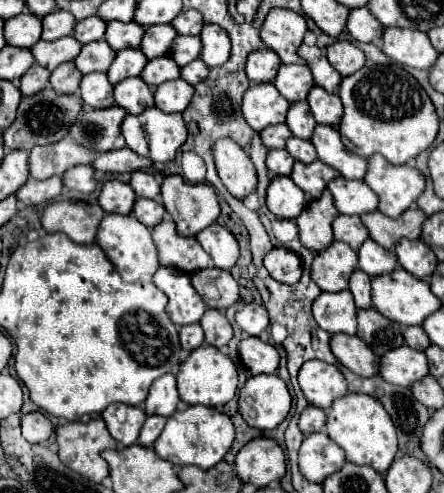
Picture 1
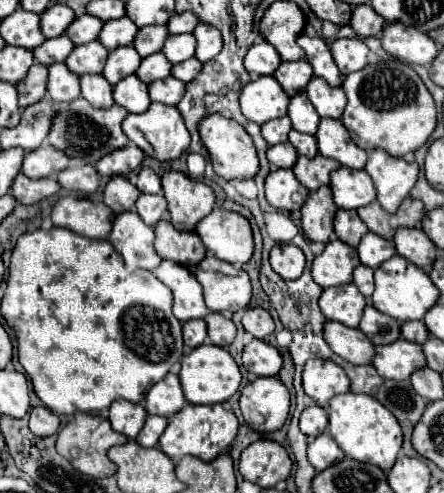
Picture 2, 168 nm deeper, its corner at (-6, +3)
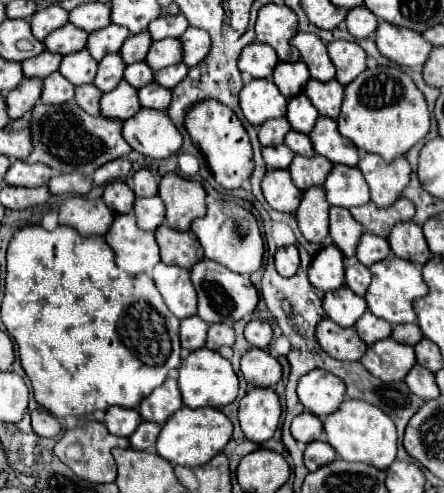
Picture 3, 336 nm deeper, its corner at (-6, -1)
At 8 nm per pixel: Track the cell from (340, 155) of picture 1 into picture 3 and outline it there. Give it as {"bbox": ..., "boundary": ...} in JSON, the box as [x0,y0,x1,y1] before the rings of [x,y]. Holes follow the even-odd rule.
{"bbox":[310,116,358,166],"boundary":[[[320,116],[314,130],[310,132],[310,140],[316,154],[328,158],[332,164],[344,164],[344,166],[358,164],[358,148],[348,138],[342,138],[336,120]]]}

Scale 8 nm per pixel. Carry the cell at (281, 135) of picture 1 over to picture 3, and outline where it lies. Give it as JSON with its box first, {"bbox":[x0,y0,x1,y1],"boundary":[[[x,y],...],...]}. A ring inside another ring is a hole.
{"bbox":[258,118,290,146],"boundary":[[[276,118],[270,122],[264,122],[258,128],[258,138],[262,146],[280,146],[284,144],[284,136],[290,132],[290,124],[286,118]]]}

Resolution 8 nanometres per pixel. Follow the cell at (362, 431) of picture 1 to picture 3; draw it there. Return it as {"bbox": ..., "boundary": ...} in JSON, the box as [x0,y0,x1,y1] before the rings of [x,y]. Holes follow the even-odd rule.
{"bbox":[324,400,398,470],"boundary":[[[344,400],[340,408],[324,420],[324,432],[326,442],[336,450],[338,458],[346,462],[364,462],[378,470],[388,470],[396,460],[398,436],[392,418],[364,400]]]}

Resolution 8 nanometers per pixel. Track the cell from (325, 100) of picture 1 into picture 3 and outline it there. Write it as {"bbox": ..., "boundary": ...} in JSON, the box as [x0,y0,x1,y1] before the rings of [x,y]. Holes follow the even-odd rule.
{"bbox":[306,80,344,120],"boundary":[[[310,80],[306,84],[306,96],[312,100],[312,104],[320,112],[320,116],[328,116],[328,118],[334,118],[334,120],[340,114],[342,94],[344,94],[344,88],[336,80],[332,80],[332,82]]]}

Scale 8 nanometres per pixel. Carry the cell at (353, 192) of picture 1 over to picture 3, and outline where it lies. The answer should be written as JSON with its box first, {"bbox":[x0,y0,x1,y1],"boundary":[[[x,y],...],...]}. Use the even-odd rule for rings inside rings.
{"bbox":[324,164,370,208],"boundary":[[[336,164],[332,168],[326,178],[324,190],[330,206],[354,208],[370,202],[370,190],[366,186],[366,180],[362,178],[362,172],[344,164]]]}

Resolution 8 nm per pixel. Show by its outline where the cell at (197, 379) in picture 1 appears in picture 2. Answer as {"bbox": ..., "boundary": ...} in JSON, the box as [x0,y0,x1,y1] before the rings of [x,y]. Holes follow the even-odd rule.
{"bbox":[180,344,240,404],"boundary":[[[202,344],[194,348],[188,356],[182,358],[182,370],[180,370],[180,382],[182,390],[188,402],[192,404],[218,404],[230,400],[238,386],[240,386],[240,368],[234,362],[234,358],[228,354],[228,350],[218,348],[214,344]]]}

